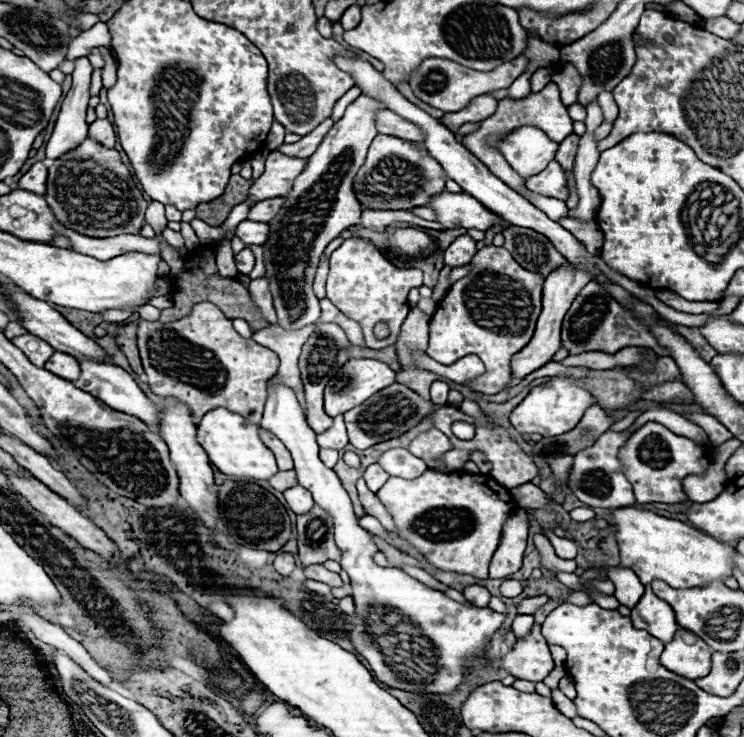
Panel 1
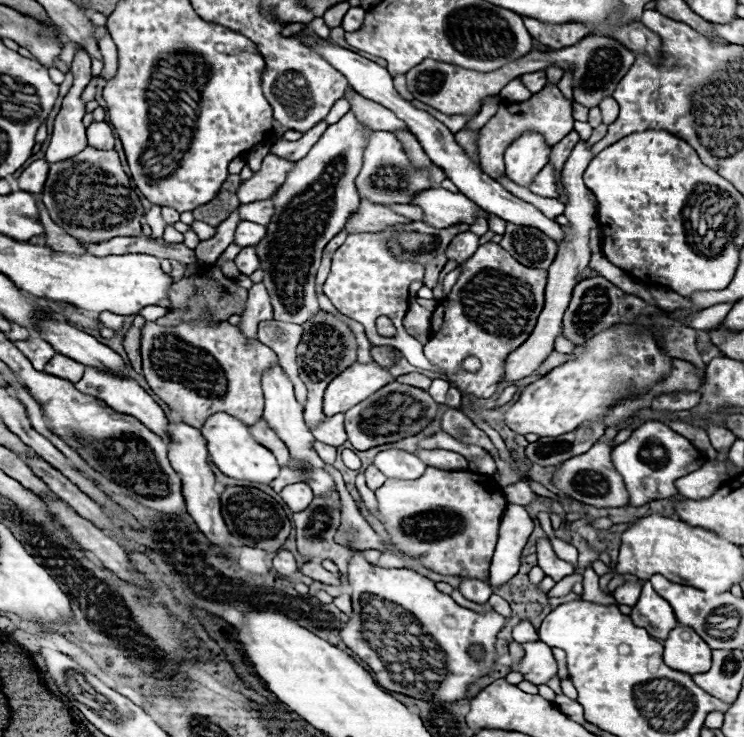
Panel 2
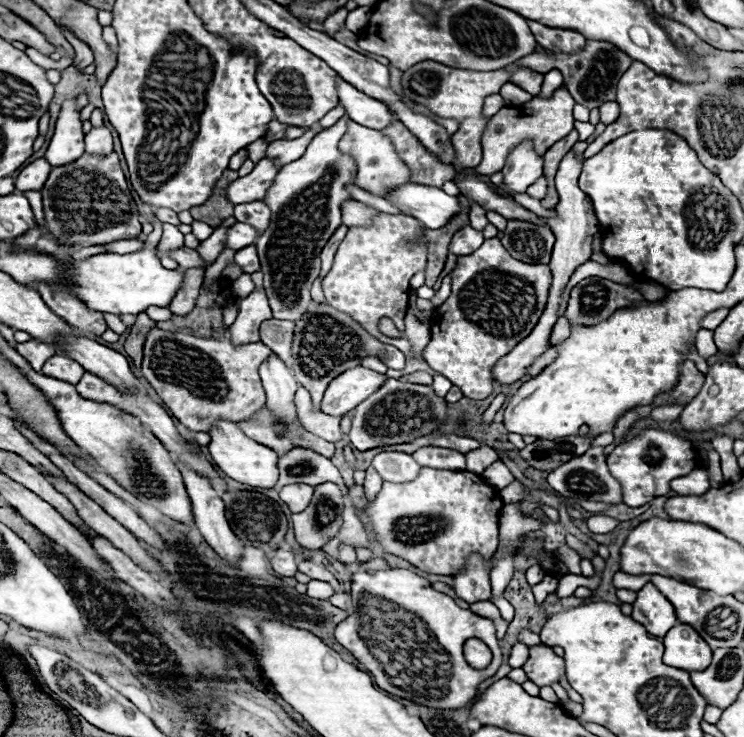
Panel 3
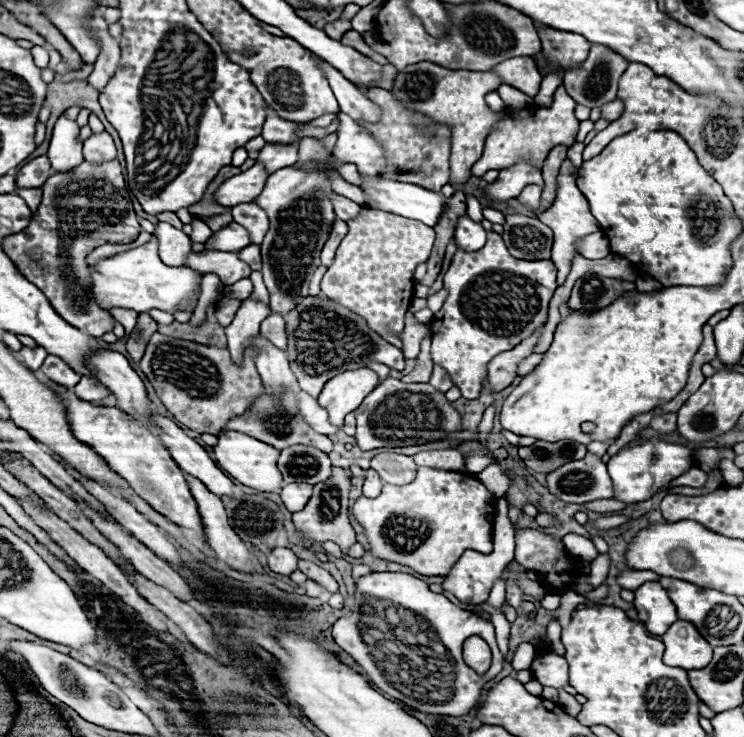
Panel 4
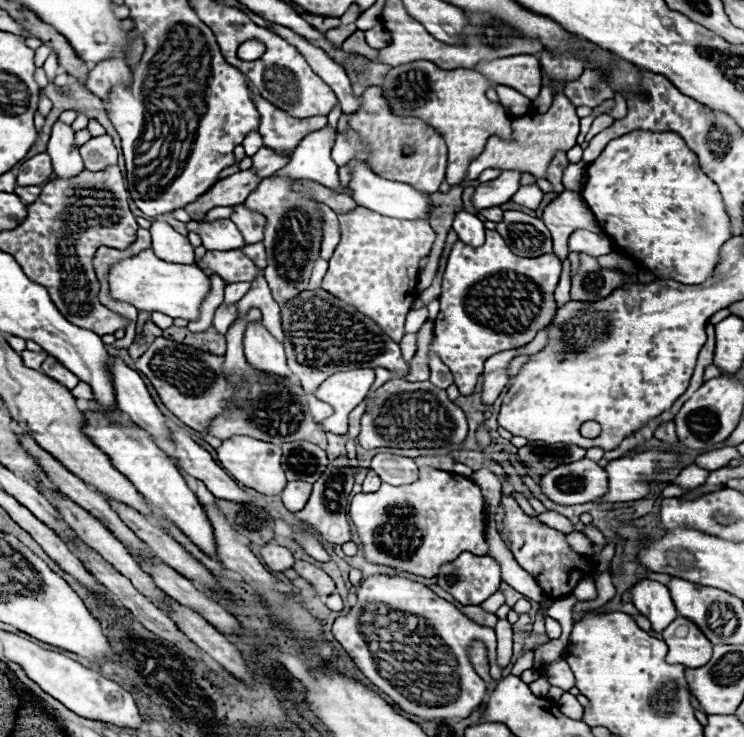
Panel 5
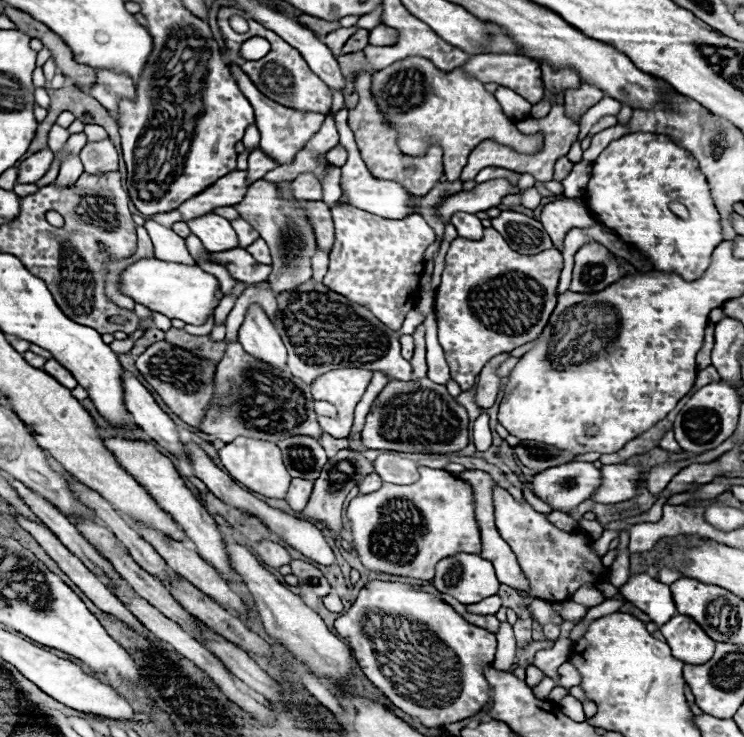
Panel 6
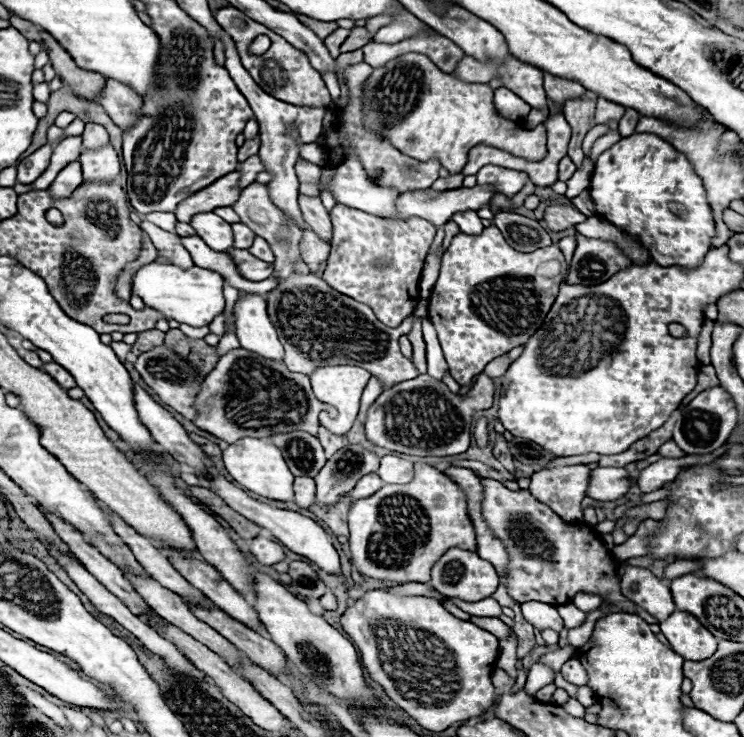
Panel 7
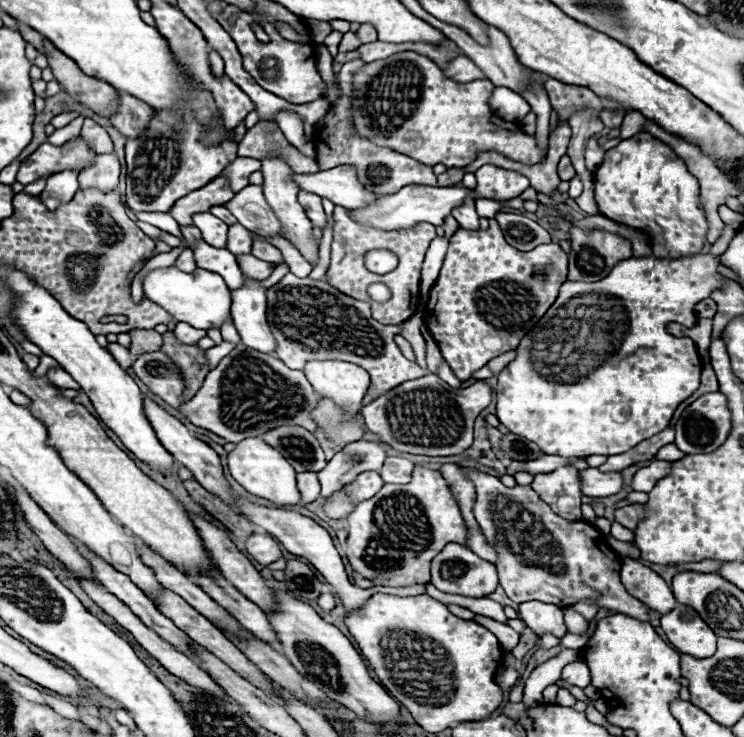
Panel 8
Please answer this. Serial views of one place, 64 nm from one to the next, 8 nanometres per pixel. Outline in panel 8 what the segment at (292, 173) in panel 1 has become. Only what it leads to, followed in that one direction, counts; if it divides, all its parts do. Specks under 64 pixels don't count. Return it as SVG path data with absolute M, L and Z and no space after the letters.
M218 176L212 182L208 182L208 186L194 190L186 198L180 198L180 202L176 202L170 214L176 218L180 226L192 226L192 214L208 212L212 206L224 206L232 200L232 196L234 192L230 188L228 178Z

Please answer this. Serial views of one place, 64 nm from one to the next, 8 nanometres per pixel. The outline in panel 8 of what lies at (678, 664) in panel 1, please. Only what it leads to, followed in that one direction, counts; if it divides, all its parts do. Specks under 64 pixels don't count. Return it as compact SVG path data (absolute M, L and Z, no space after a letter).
M678 604L662 616L662 630L680 654L708 658L716 652L716 634L696 614L696 610Z

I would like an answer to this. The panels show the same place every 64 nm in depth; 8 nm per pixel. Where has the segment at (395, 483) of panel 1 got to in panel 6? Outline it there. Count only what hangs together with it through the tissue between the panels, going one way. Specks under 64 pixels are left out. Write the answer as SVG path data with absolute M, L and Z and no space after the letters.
M420 466L420 480L408 486L396 486L396 484L382 484L380 490L372 494L358 494L346 514L352 524L354 534L354 550L360 556L360 562L368 570L396 574L396 576L410 576L420 580L432 580L436 564L452 554L458 554L460 550L472 550L472 554L482 552L482 540L480 540L480 528L474 518L474 494L472 486L468 486L464 480L456 478L454 474L446 470L434 470Z

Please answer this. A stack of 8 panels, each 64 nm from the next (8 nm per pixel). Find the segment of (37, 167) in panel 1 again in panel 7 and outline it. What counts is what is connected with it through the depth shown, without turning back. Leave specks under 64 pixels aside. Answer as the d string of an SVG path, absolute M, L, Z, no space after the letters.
M42 146L40 150L36 150L28 158L24 158L18 164L18 182L32 184L36 178L40 178L50 164L50 156L52 156L52 146Z

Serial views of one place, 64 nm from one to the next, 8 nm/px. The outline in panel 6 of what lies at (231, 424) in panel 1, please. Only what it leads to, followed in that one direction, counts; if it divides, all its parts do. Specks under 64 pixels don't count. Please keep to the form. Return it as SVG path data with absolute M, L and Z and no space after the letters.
M238 436L236 440L228 442L224 448L218 450L220 454L220 460L224 464L224 468L228 470L228 474L244 484L246 488L258 492L258 494L264 494L268 498L284 498L284 494L288 492L288 486L290 486L290 476L282 464L282 454L280 454L280 448L272 442L266 442L266 440L256 440L256 438L246 438L246 436Z

